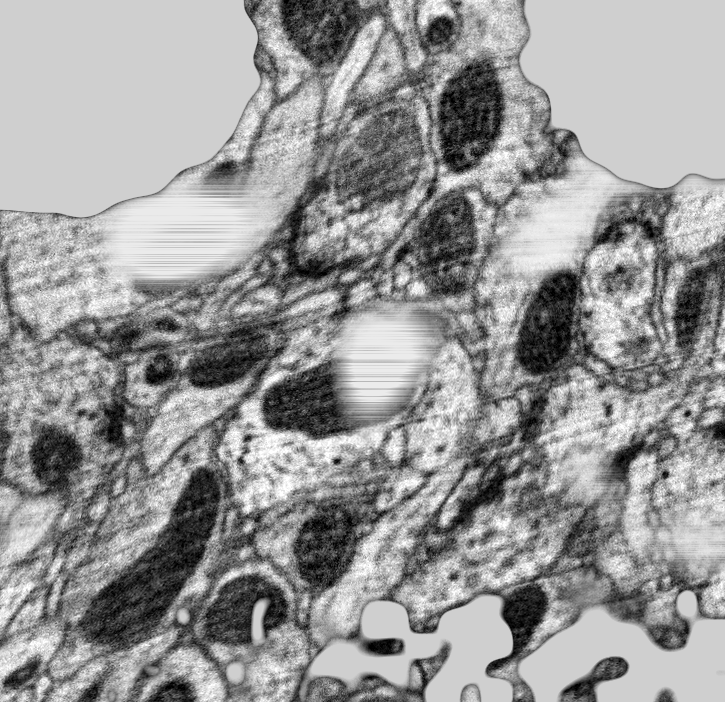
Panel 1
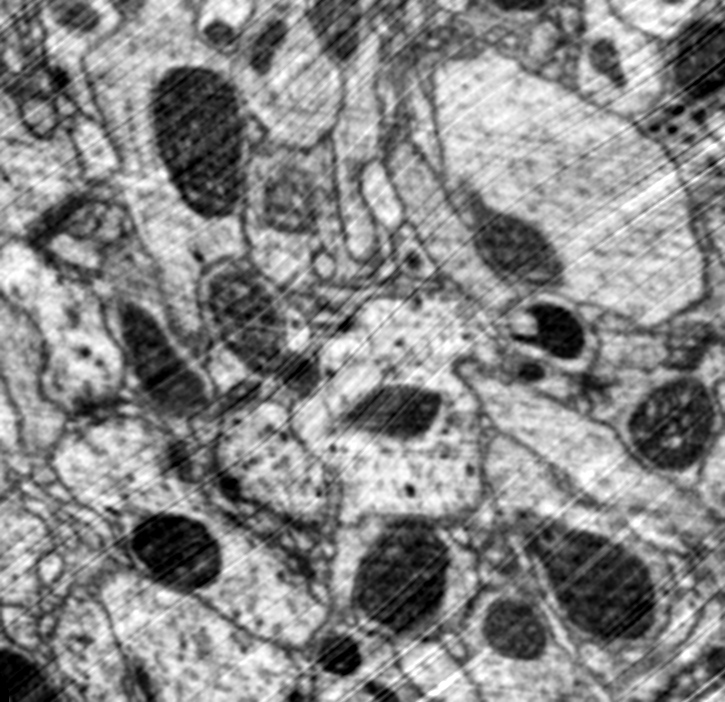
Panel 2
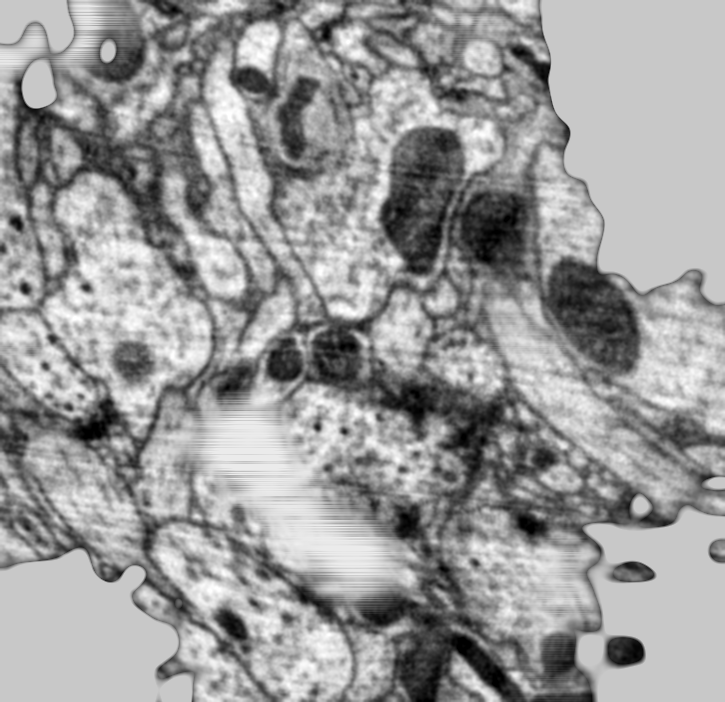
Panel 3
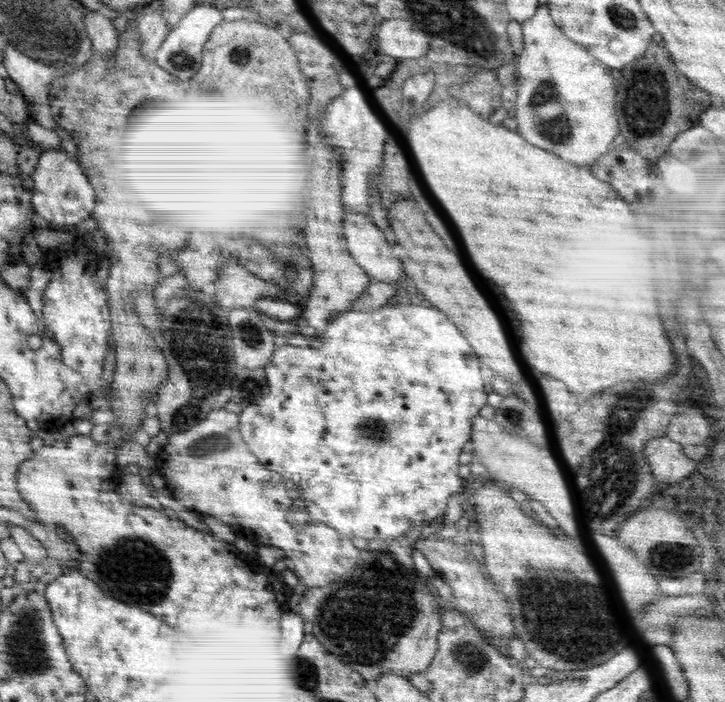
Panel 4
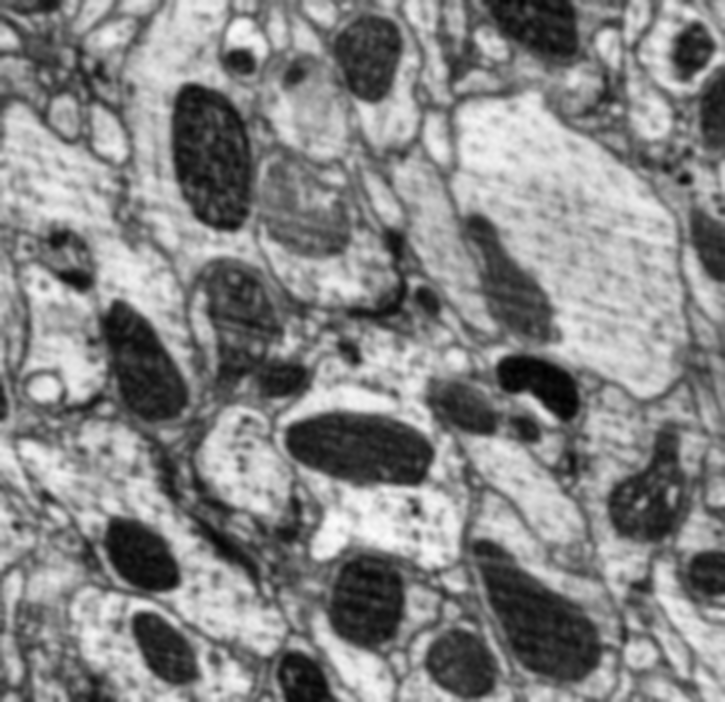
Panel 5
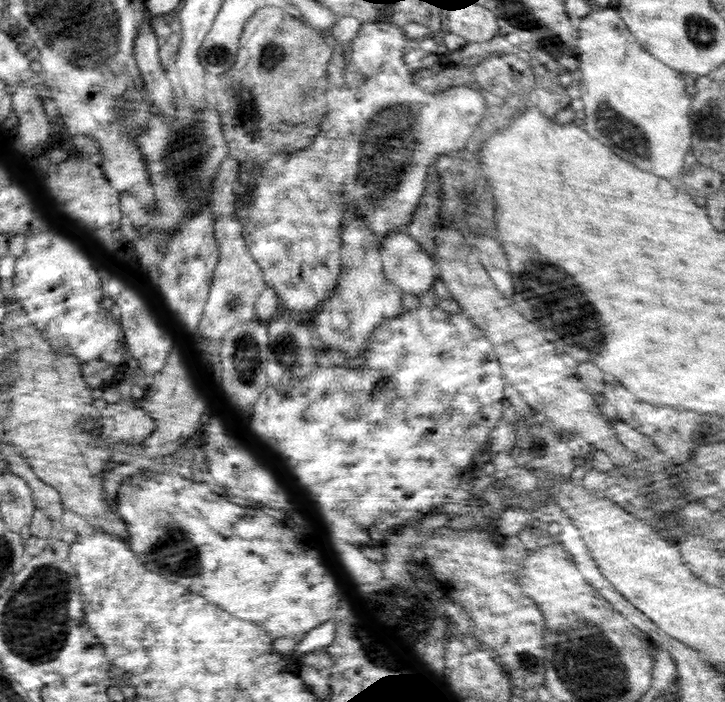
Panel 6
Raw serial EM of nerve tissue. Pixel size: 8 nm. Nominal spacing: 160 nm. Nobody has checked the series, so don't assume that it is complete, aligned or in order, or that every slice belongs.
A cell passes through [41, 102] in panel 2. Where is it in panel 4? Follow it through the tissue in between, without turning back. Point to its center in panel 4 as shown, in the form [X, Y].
[1, 151]

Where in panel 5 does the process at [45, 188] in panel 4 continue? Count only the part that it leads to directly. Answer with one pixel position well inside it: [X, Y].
[110, 140]

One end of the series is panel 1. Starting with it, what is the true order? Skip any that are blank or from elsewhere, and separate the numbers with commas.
1, 5, 2, 4, 6, 3

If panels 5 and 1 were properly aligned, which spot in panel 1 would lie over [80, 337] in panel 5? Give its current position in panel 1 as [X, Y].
[599, 291]

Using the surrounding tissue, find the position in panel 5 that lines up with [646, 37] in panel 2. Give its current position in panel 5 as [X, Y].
[674, 94]

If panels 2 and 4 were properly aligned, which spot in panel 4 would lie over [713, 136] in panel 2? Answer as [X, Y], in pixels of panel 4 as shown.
[658, 173]

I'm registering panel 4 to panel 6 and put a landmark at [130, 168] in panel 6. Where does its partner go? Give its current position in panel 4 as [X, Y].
[106, 165]

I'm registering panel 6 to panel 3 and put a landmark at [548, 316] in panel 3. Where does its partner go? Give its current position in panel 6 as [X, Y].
[529, 314]

